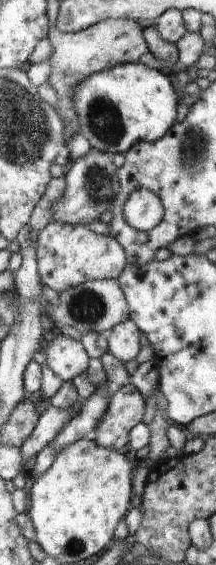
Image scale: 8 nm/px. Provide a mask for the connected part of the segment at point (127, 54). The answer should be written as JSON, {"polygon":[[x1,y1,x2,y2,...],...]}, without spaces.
{"polygon":[[103,19,93,26,74,33,64,33,53,26,50,29,48,37,52,44,52,55,50,56,51,70,47,83,57,92,58,101,55,110,63,121,64,137,67,143,73,134,80,134,80,120,73,104,76,87,81,81,99,71,106,71,117,65,142,63,149,68,165,73,167,76,176,75,182,88,190,82,187,70,183,70,183,68,180,70,178,60,169,64,169,62,163,62,151,54,143,36,143,29,136,20]]}

